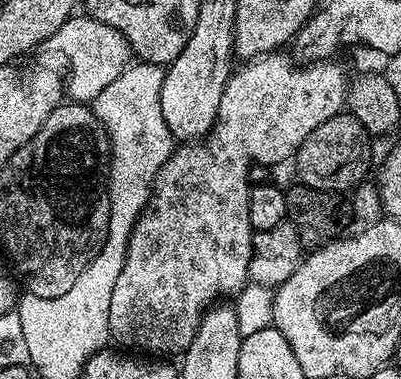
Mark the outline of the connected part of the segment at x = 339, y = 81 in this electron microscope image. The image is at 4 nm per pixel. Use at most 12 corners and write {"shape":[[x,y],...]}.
{"shape":[[232,73],[171,151],[109,299],[112,343],[182,355],[248,284],[251,165],[294,159],[349,74]]}

